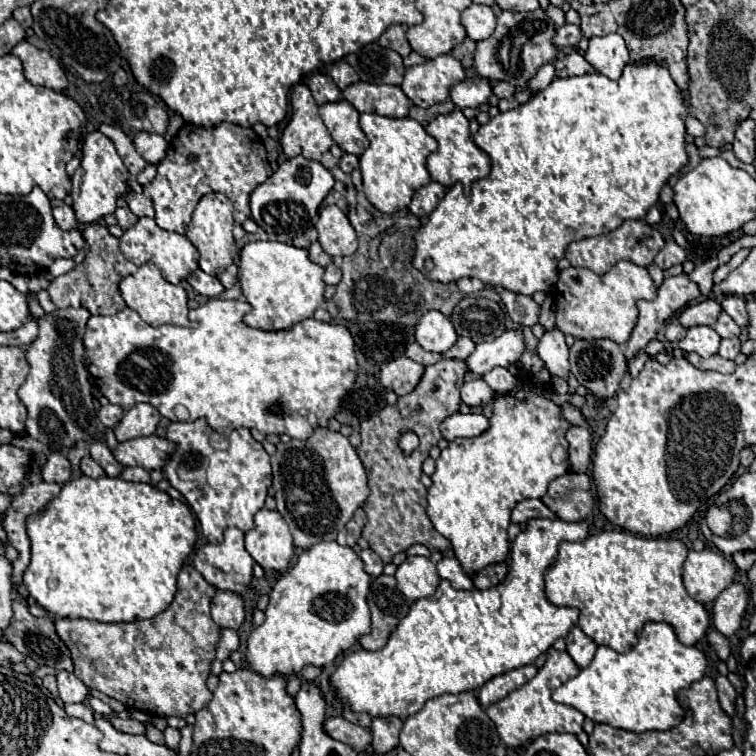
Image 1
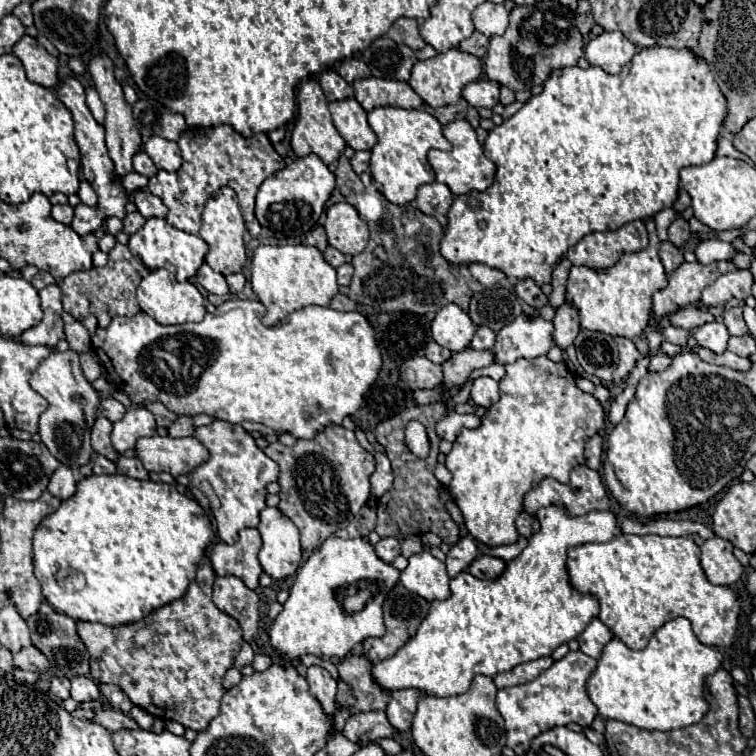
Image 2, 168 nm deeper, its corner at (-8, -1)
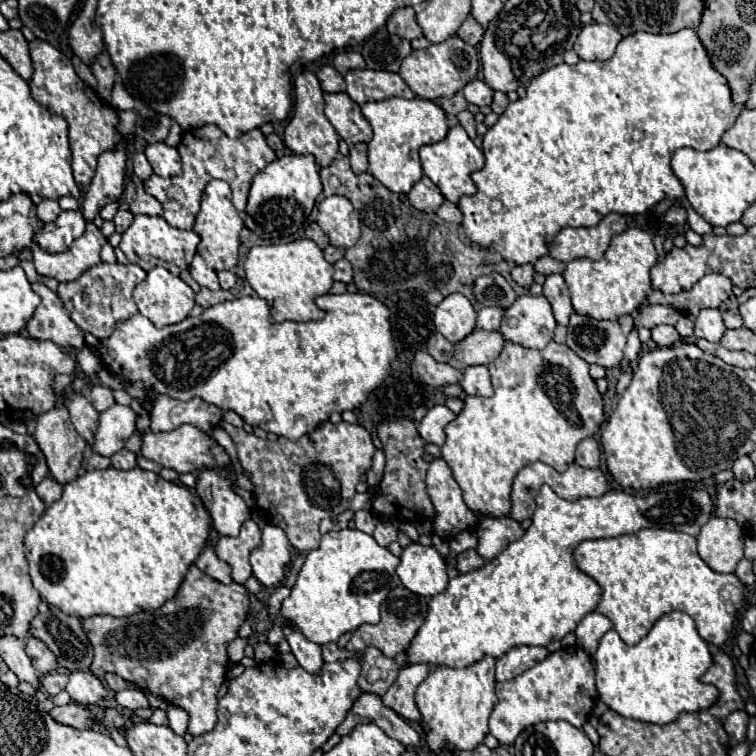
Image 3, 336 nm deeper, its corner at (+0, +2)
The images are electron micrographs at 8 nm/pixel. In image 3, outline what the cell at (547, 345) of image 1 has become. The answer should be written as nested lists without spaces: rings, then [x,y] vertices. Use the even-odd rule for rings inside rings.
[[[548,275],[544,283],[544,297],[550,301],[554,309],[554,319],[558,325],[568,325],[568,317],[572,315],[572,303],[570,303],[570,293],[568,287],[562,279],[562,275]]]

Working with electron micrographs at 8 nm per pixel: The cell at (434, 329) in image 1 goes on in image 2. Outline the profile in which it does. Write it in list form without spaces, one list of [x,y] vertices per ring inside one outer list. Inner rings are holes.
[[[446,304],[432,320],[434,340],[440,346],[450,348],[452,352],[466,350],[470,346],[474,332],[476,332],[476,324],[470,320],[468,312],[464,312],[456,304]]]

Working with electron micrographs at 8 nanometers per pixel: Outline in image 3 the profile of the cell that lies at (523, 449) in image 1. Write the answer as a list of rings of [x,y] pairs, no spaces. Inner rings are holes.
[[[506,341],[488,371],[494,395],[464,399],[462,413],[446,425],[442,459],[450,465],[472,513],[508,517],[512,481],[518,471],[542,461],[562,473],[568,463],[574,463],[576,445],[596,435],[604,421],[602,395],[588,373],[588,363],[566,345],[554,341],[540,351]],[[554,373],[566,375],[566,383],[546,381]]]

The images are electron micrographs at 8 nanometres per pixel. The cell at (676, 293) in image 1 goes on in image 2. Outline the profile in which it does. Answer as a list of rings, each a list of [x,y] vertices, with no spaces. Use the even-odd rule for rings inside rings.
[[[732,260],[700,264],[700,262],[684,262],[674,272],[668,274],[668,286],[654,292],[654,314],[668,316],[690,302],[698,302],[702,290],[712,284],[718,276],[726,272],[738,270]]]

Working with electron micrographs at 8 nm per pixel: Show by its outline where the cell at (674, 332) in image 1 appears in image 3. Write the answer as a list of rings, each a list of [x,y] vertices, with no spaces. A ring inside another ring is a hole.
[[[658,325],[658,327],[652,329],[652,339],[660,347],[670,347],[670,345],[680,341],[680,335],[678,335],[678,331],[672,325]]]

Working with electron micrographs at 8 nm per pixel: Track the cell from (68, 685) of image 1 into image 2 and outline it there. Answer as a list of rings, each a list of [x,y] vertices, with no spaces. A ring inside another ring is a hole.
[[[76,676],[76,678],[72,678],[70,696],[76,702],[88,702],[88,700],[96,700],[100,696],[100,690],[98,690],[98,684],[92,678]]]

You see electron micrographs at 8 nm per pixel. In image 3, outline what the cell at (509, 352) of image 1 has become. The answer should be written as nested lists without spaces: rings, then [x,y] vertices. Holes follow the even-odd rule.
[[[522,295],[506,309],[500,333],[506,341],[526,345],[528,349],[544,349],[554,337],[556,321],[552,307],[544,295]]]

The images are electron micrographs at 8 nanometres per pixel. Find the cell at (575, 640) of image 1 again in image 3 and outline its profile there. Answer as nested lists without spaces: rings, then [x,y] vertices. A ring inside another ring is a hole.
[[[596,611],[588,613],[576,627],[576,645],[580,645],[588,655],[592,655],[598,647],[598,641],[606,631],[612,629],[612,621]]]

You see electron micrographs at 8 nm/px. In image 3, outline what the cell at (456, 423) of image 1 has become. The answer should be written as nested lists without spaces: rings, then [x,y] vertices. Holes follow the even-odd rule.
[[[434,405],[428,413],[426,413],[426,417],[418,423],[418,433],[420,433],[420,437],[424,439],[424,441],[428,441],[428,443],[436,443],[436,445],[444,445],[444,439],[446,439],[446,435],[444,435],[444,427],[450,423],[450,421],[454,421],[454,417],[456,417],[456,413],[452,413],[446,405]]]

